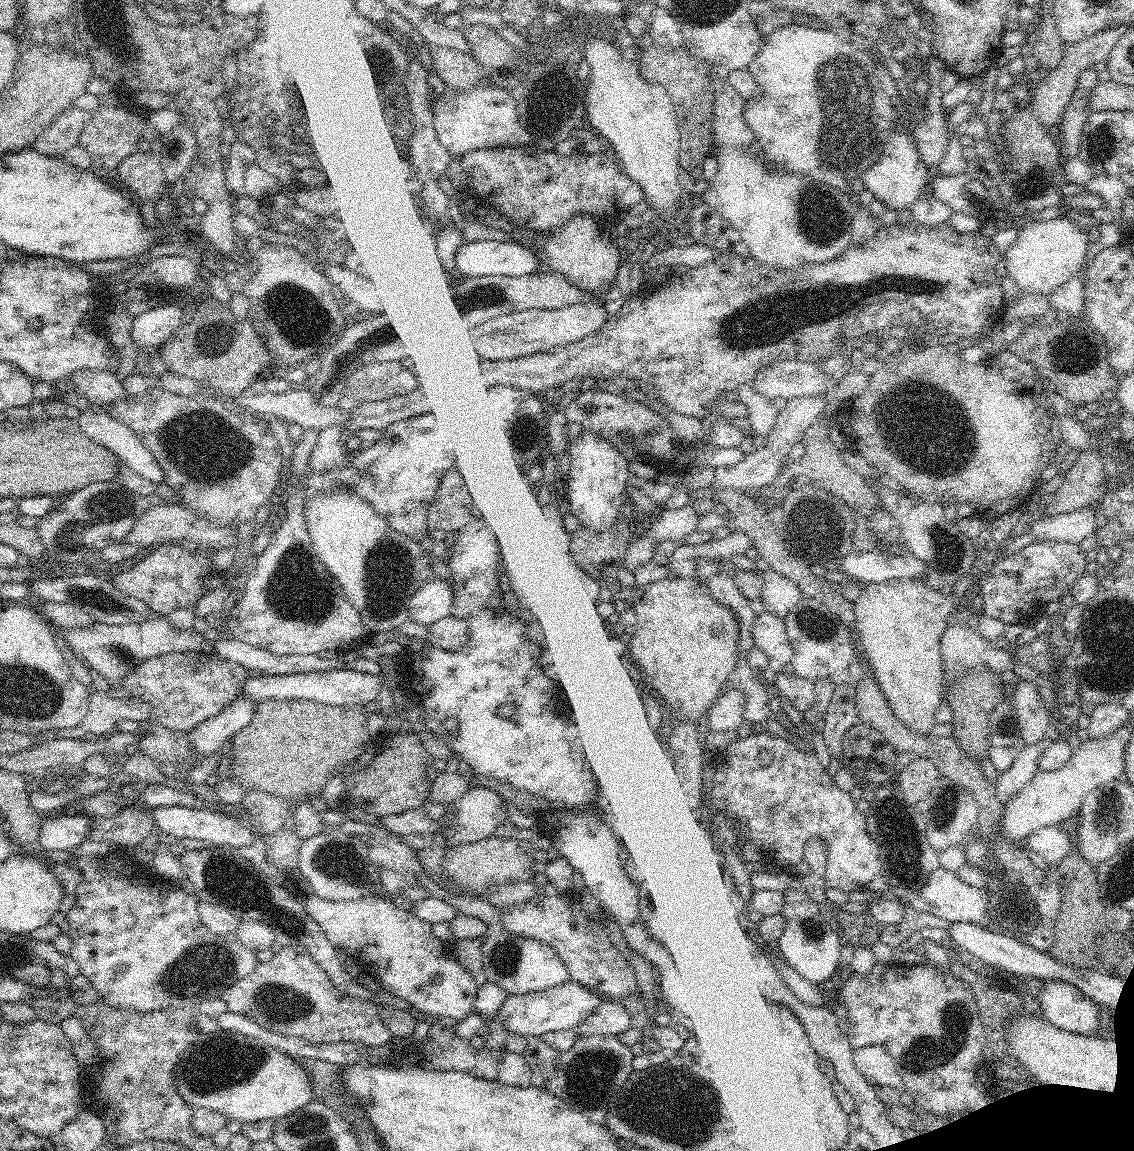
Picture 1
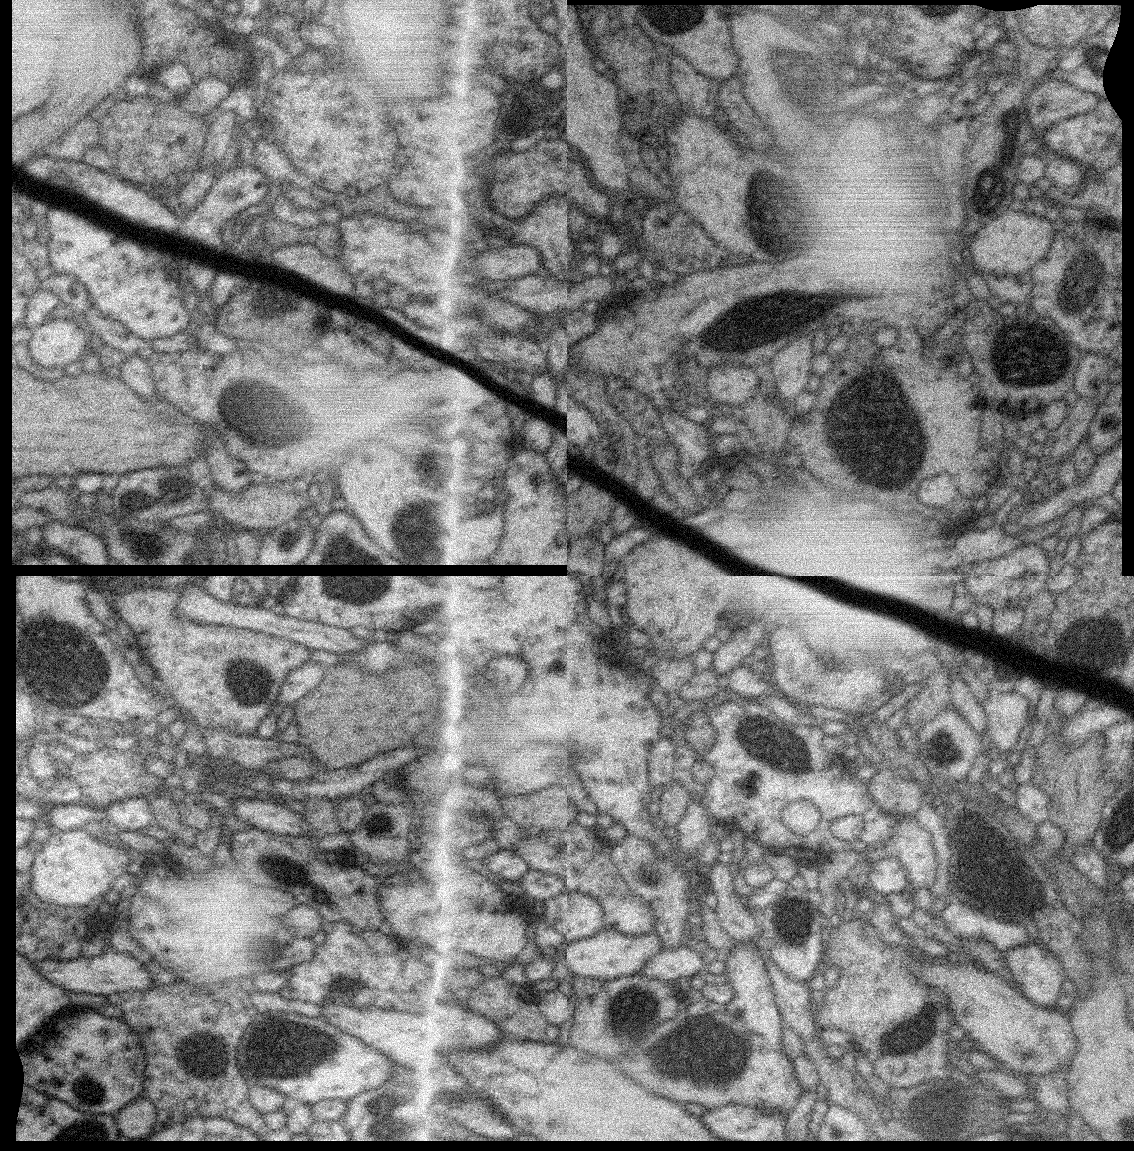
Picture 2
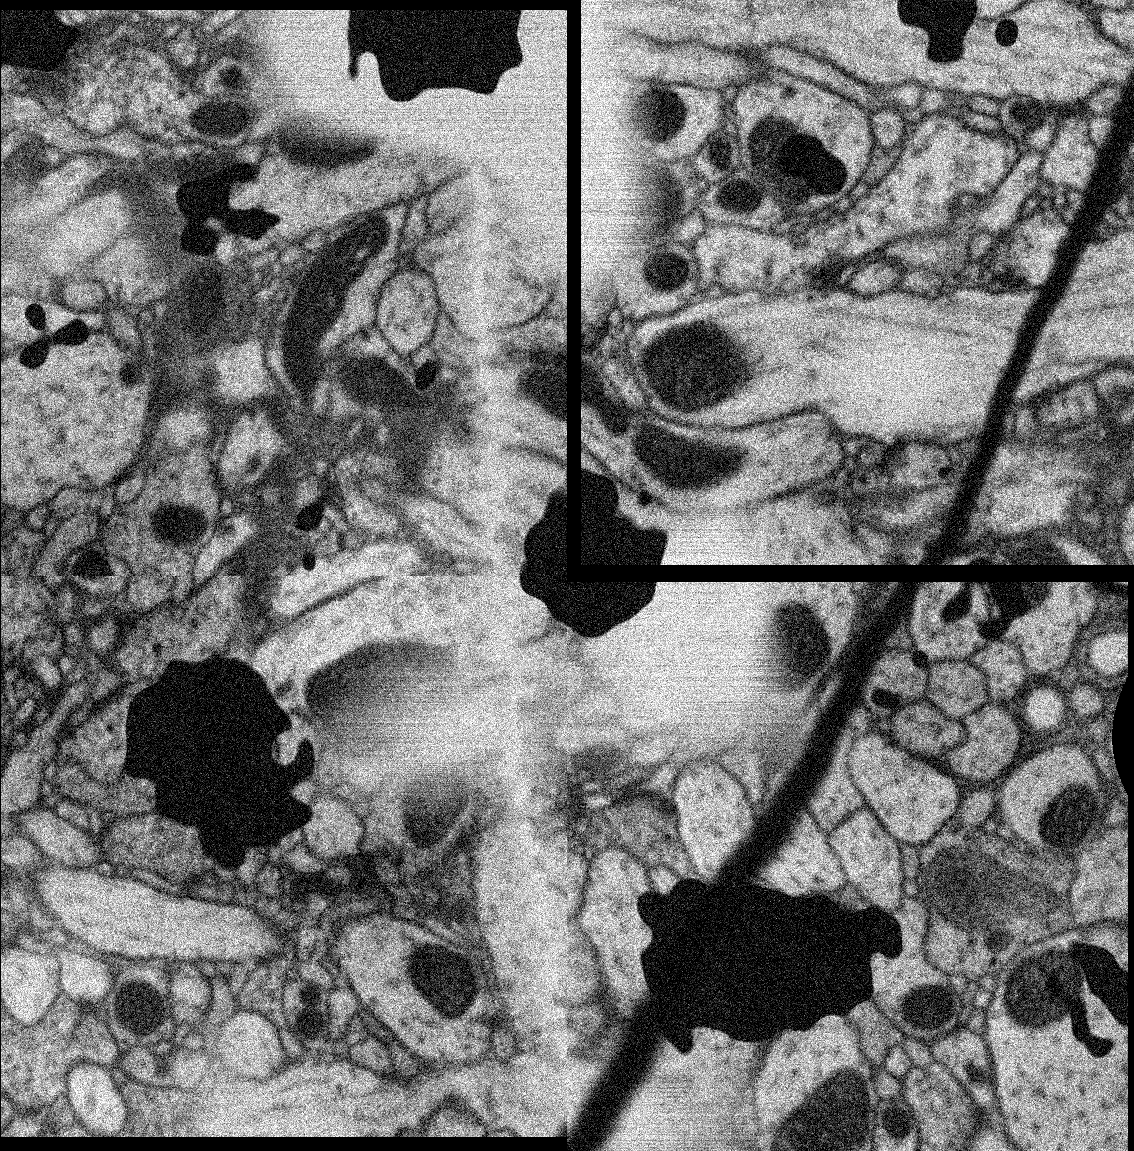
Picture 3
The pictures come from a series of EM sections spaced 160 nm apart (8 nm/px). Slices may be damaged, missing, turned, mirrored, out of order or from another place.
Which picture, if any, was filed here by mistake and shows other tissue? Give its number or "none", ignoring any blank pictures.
3

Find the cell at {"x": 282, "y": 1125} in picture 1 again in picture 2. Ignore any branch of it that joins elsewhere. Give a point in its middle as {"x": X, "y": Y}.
{"x": 383, "y": 1117}

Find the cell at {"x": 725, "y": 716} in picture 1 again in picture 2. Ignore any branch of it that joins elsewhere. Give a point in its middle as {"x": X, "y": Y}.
{"x": 743, "y": 644}

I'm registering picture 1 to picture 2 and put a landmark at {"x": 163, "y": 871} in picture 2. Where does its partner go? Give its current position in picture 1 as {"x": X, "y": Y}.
{"x": 118, "y": 884}

